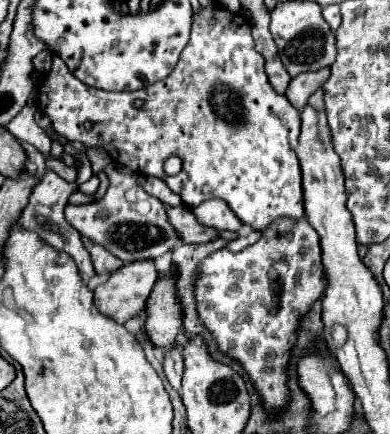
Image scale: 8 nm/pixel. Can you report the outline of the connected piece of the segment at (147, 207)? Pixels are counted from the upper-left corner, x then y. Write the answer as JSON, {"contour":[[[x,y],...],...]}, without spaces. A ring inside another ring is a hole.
{"contour":[[[109,162],[104,172],[109,178],[109,188],[105,196],[99,202],[83,206],[65,206],[65,220],[73,228],[77,228],[81,236],[87,236],[89,240],[105,246],[111,254],[115,254],[123,262],[155,260],[165,252],[171,252],[173,246],[181,242],[181,236],[167,218],[167,206],[159,198],[147,194],[135,182],[135,172],[127,170],[125,166]],[[149,228],[157,228],[159,236],[155,238],[147,236]]]}

